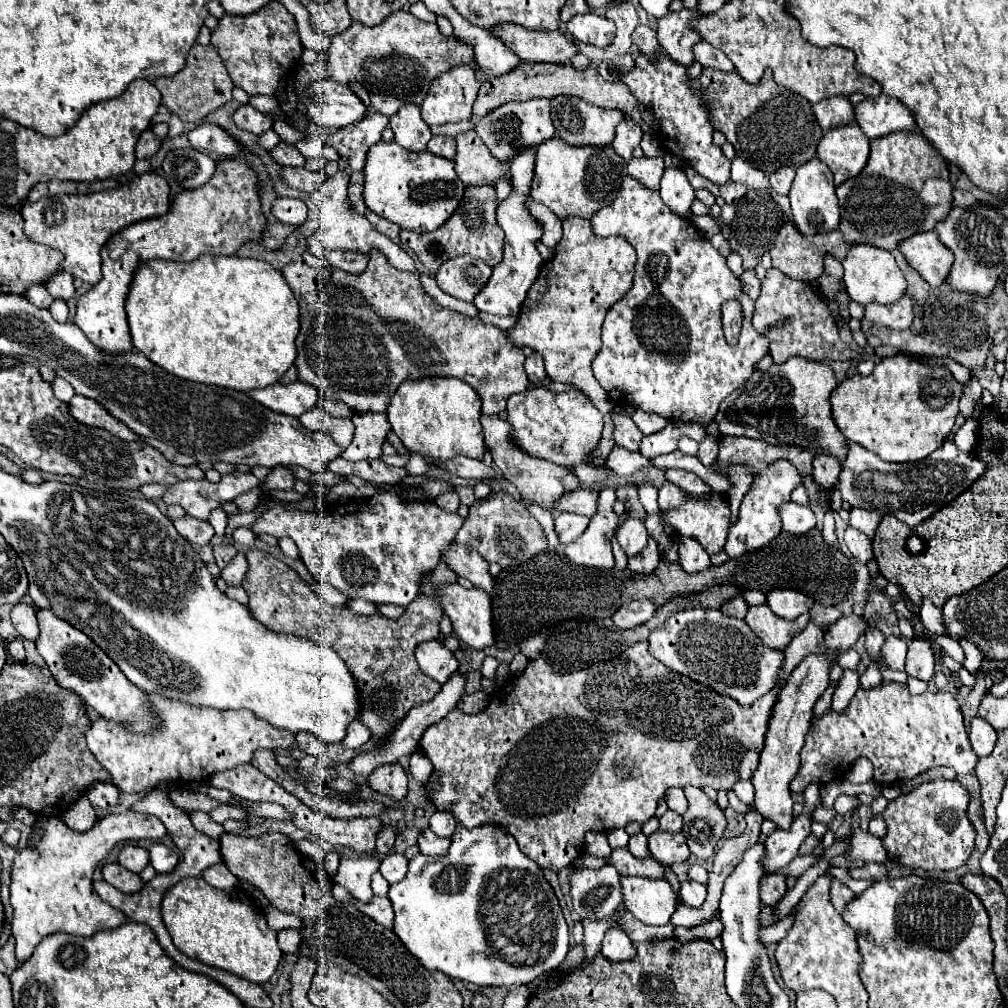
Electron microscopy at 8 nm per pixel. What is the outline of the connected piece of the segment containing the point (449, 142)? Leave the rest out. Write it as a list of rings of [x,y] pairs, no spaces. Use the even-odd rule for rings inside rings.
[[[437,135],[427,143],[427,151],[435,153],[439,157],[445,157],[445,159],[455,159],[455,153],[457,153],[455,139],[447,137],[447,135]]]

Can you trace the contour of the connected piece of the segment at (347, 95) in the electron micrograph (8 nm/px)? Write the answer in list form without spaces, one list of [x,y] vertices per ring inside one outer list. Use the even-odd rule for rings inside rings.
[[[319,79],[313,83],[305,99],[301,97],[301,103],[315,123],[329,129],[341,129],[367,117],[367,107],[363,101],[347,85],[335,83],[333,79]],[[321,87],[327,87],[323,97]]]

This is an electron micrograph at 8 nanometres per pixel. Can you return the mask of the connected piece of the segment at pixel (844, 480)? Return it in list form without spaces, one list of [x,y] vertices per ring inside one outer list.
[[[945,439],[937,451],[915,463],[883,461],[859,443],[847,443],[847,449],[849,451],[837,483],[843,501],[851,507],[875,511],[881,517],[891,513],[911,529],[923,523],[927,517],[935,515],[943,505],[951,503],[951,499],[971,487],[971,483],[983,473],[985,467],[985,463],[975,459],[975,455],[959,451],[951,439]]]

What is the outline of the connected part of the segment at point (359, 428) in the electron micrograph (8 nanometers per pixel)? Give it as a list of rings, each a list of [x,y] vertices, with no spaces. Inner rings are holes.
[[[387,413],[353,415],[351,421],[355,423],[355,437],[343,451],[343,457],[349,461],[379,459],[383,455],[383,441],[389,433]]]

